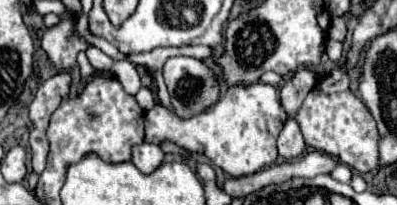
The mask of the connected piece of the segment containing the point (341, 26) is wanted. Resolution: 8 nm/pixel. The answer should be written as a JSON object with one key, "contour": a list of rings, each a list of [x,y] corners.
{"contour":[[[333,17],[333,19],[331,19],[331,25],[329,25],[329,29],[327,29],[327,35],[329,35],[329,39],[343,41],[343,39],[345,39],[345,33],[347,33],[345,19],[343,19],[343,17]]]}

